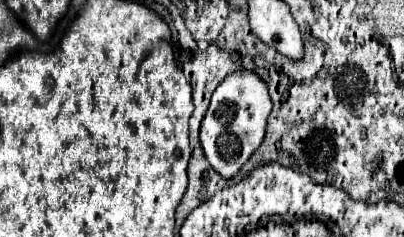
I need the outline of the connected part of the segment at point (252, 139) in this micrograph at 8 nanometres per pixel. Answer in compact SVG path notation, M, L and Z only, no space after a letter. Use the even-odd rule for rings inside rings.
M250 71L228 75L212 95L210 107L202 119L200 143L208 163L224 177L232 179L264 139L266 119L272 111L268 85Z

